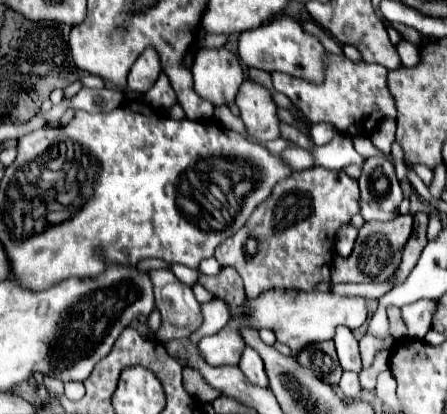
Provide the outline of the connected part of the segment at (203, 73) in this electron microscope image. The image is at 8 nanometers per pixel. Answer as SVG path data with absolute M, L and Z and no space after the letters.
M199 49L193 57L191 73L195 91L215 107L235 103L237 91L245 81L245 71L235 53L221 49Z

